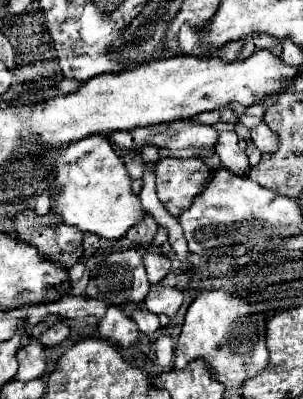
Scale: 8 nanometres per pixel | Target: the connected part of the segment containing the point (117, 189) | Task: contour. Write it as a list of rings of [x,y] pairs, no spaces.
[[[91,135],[71,143],[57,159],[51,179],[51,213],[59,215],[65,225],[73,225],[83,233],[105,239],[119,239],[143,217],[137,195],[131,193],[131,179],[125,173],[121,157],[113,151],[105,135]]]

